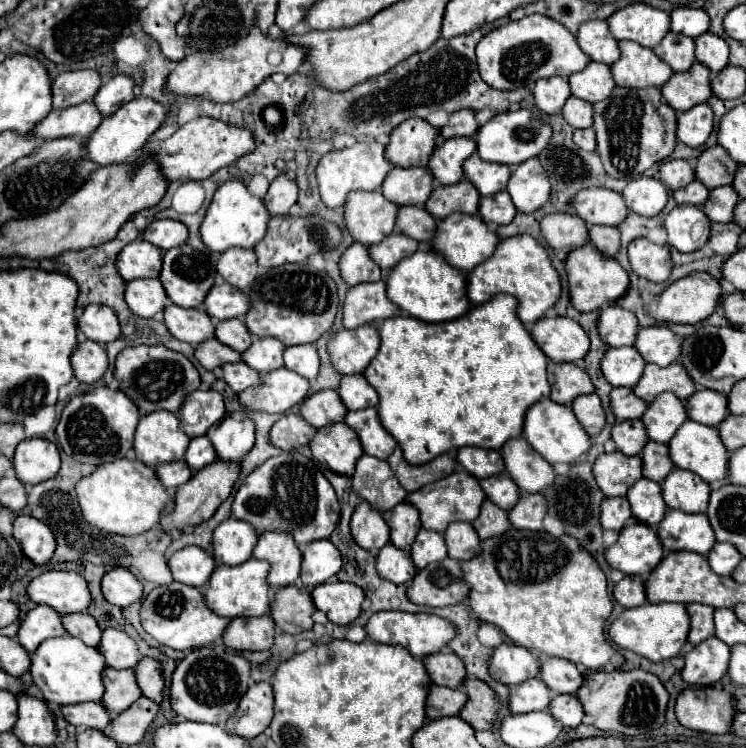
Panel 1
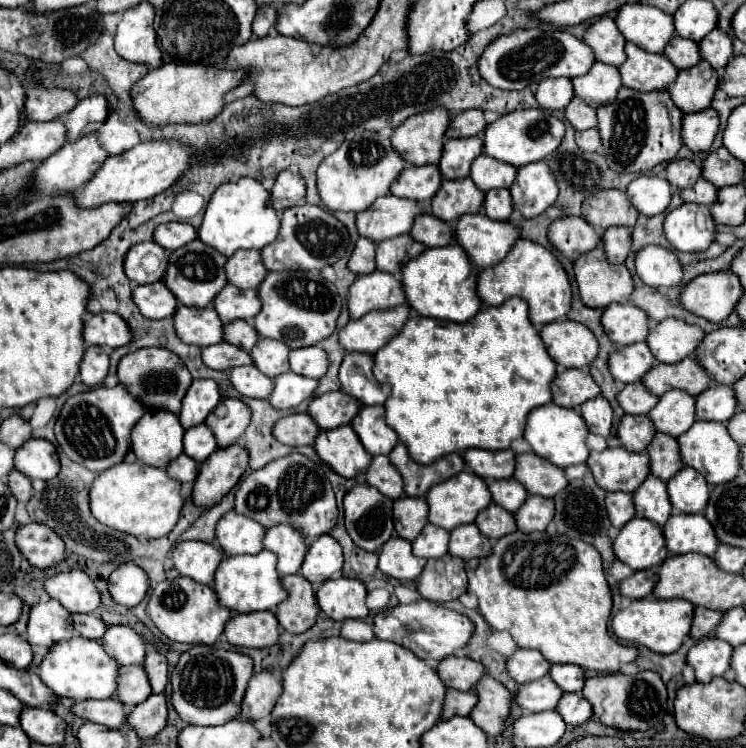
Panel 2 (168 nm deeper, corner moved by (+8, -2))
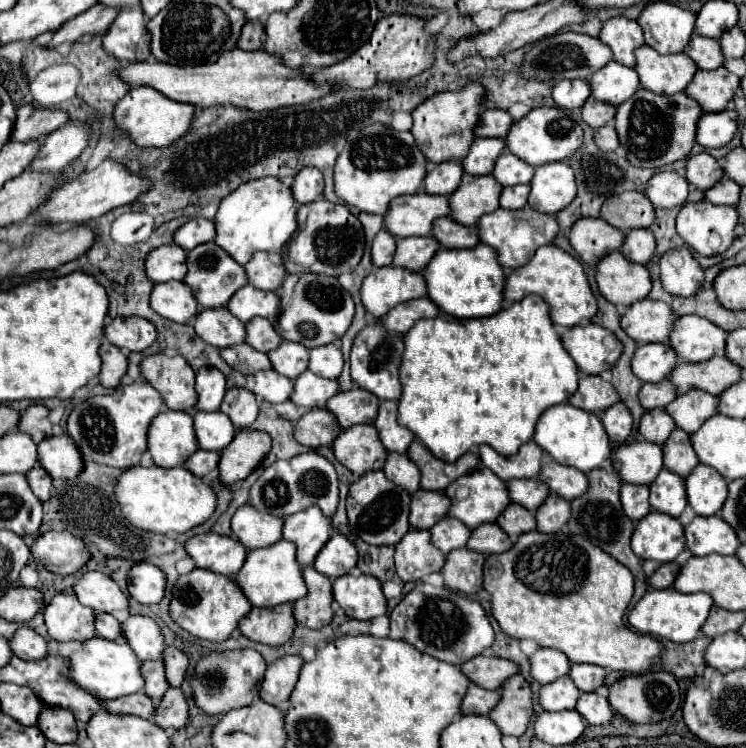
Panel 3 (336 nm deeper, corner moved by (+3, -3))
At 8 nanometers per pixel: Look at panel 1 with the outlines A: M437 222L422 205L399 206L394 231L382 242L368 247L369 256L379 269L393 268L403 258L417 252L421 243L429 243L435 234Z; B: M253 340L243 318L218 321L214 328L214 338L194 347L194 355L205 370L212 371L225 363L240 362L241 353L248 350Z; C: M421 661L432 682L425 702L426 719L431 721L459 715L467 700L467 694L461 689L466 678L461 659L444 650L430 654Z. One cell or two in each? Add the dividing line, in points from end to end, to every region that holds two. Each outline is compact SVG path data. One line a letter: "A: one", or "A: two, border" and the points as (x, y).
A: two, border (394, 231), (413, 237), (420, 243)
B: two, border (214, 336), (218, 341), (235, 349), (240, 354)
C: two, border (432, 683), (446, 686), (460, 688)

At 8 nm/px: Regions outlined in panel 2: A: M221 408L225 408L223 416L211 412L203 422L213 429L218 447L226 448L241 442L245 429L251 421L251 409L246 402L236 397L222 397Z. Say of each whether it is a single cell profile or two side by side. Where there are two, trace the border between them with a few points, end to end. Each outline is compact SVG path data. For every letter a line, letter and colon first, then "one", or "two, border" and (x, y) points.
A: one

